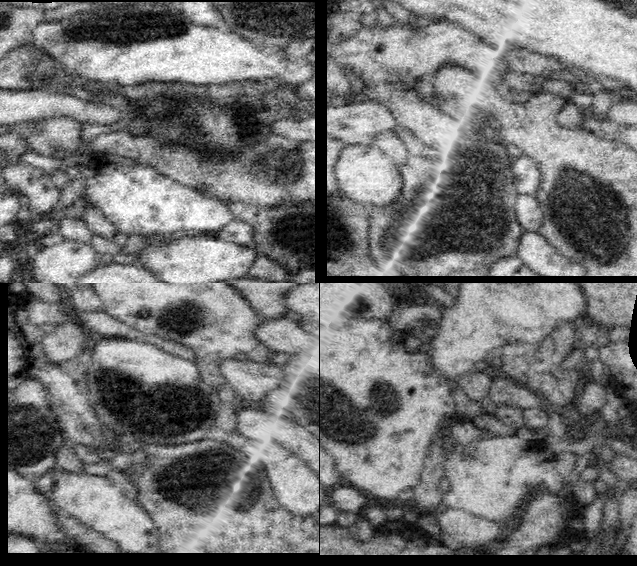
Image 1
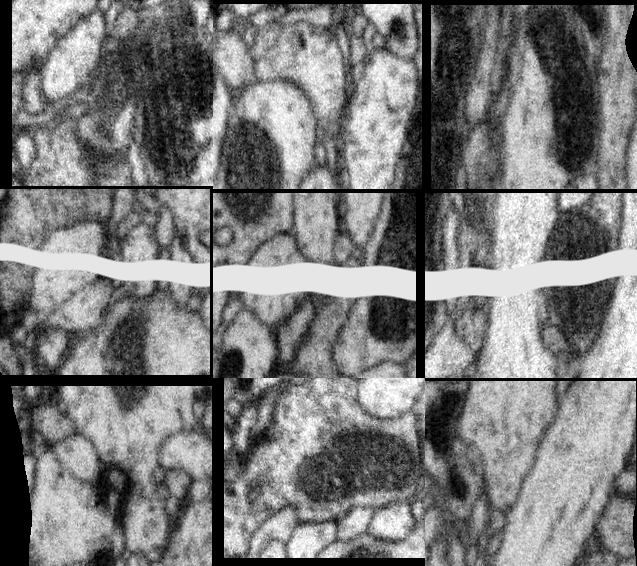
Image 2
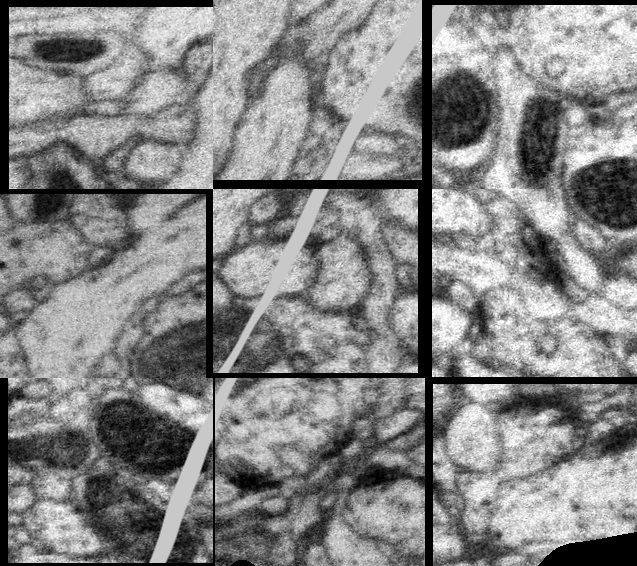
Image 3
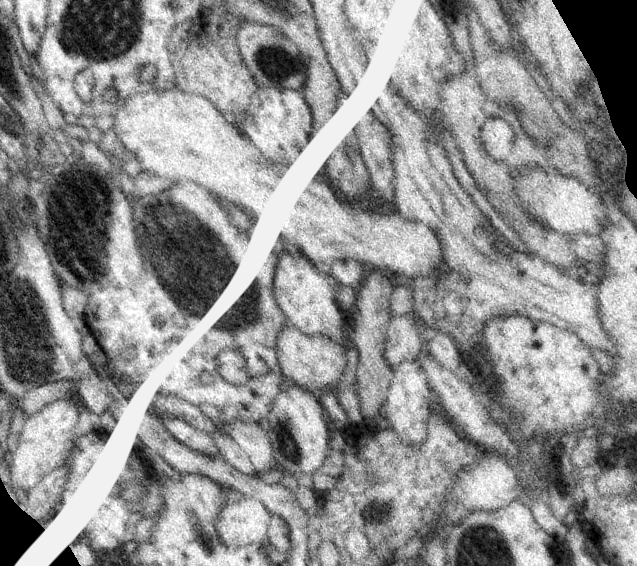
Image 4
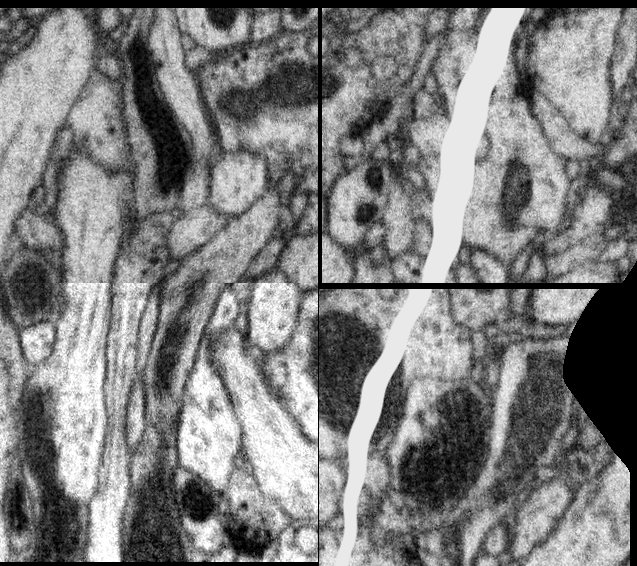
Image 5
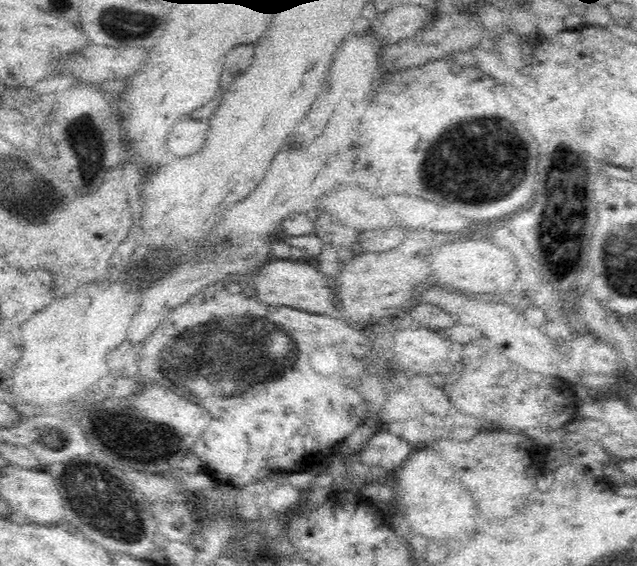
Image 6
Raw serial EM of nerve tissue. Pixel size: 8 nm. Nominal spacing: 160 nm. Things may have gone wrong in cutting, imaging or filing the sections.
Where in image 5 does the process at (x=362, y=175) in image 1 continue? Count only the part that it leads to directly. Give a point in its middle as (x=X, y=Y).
(x=238, y=178)

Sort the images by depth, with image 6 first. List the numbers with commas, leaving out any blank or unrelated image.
6, 3, 4, 5, 2, 1

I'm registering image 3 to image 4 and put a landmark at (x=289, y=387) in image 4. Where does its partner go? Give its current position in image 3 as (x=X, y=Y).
(x=346, y=321)

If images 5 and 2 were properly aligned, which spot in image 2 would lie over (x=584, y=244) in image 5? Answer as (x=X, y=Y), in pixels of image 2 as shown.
(x=51, y=330)

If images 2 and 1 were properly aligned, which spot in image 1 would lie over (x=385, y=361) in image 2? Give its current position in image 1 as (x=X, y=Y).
(x=342, y=173)

